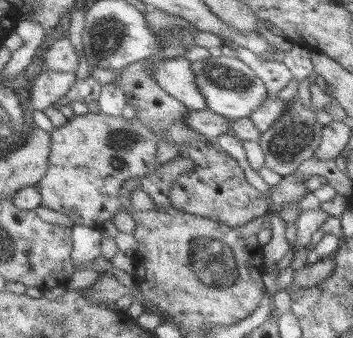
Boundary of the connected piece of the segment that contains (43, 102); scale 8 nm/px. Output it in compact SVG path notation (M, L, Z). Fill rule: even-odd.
M44 69L39 76L33 79L31 100L35 109L45 111L62 97L68 96L70 89L78 84L76 72L57 72Z

